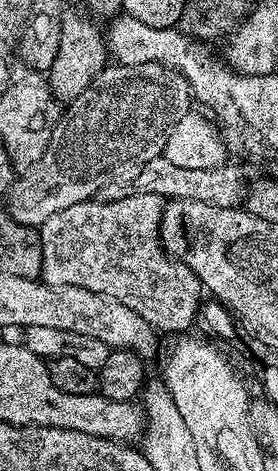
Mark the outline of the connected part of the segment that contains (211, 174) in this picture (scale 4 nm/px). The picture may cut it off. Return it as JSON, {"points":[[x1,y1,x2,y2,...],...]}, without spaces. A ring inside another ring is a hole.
{"points":[[161,157,150,161,146,166,127,177,110,181,99,191,98,199,101,203,109,203,118,201,122,197,134,197,142,193,161,195,166,201,189,199,190,201,202,201,206,205,215,207,234,207,245,198,246,183,244,187,243,173,231,165,214,169,182,169,182,165,174,165,169,159]]}

